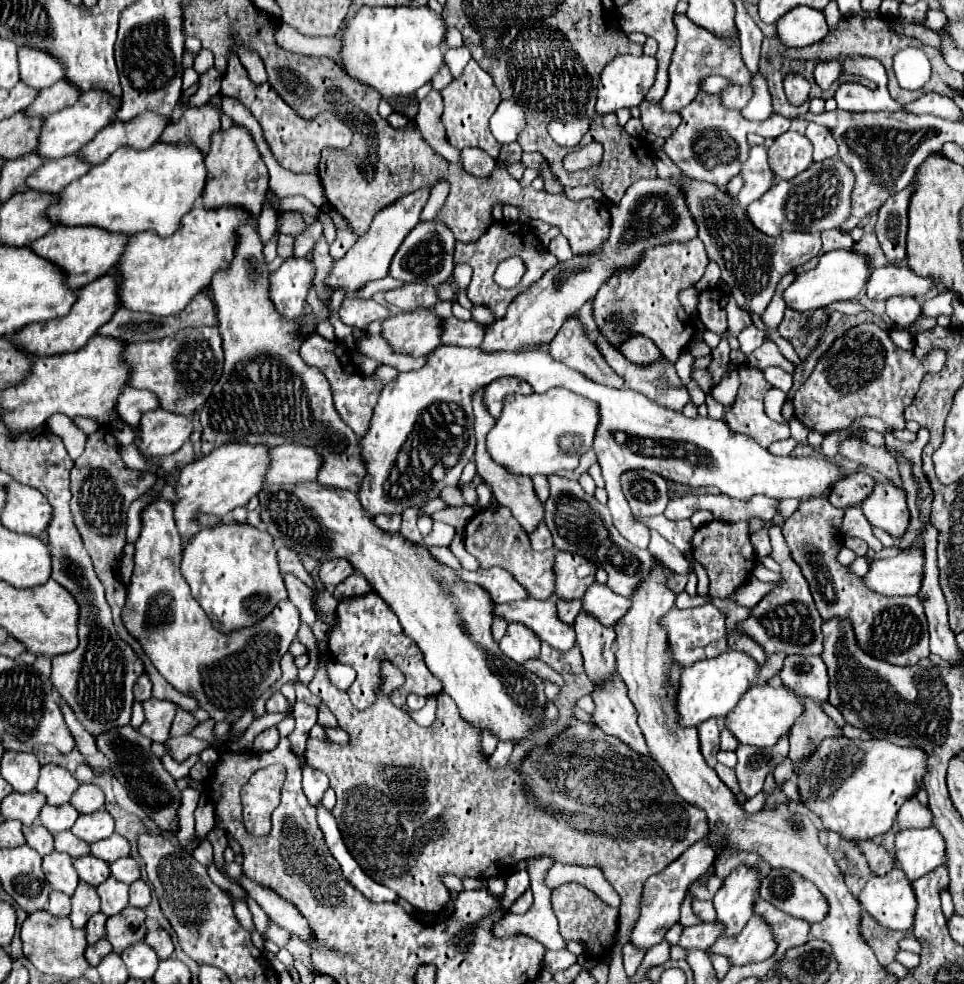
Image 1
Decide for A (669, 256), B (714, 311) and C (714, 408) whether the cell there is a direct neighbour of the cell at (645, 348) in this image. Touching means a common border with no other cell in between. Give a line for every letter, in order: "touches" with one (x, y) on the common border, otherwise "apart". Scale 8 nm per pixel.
A: touches (646, 337)
B: apart
C: apart

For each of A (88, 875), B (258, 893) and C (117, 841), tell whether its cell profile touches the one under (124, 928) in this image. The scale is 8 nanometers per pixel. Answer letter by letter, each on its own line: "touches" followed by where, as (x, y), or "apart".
A: apart
B: apart
C: apart

